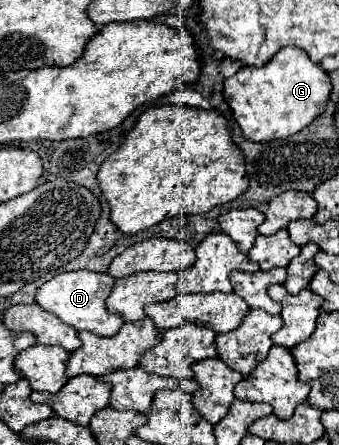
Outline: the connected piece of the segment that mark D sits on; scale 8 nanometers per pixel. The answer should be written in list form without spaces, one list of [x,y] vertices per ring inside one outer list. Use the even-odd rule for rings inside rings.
[[[76,270],[76,272],[58,274],[38,288],[36,302],[44,310],[56,314],[68,326],[76,328],[78,332],[88,330],[96,336],[98,334],[100,336],[114,336],[124,324],[124,318],[120,314],[112,314],[106,308],[106,298],[110,296],[114,282],[116,280],[110,274],[98,274],[98,272],[90,272],[90,270]]]

